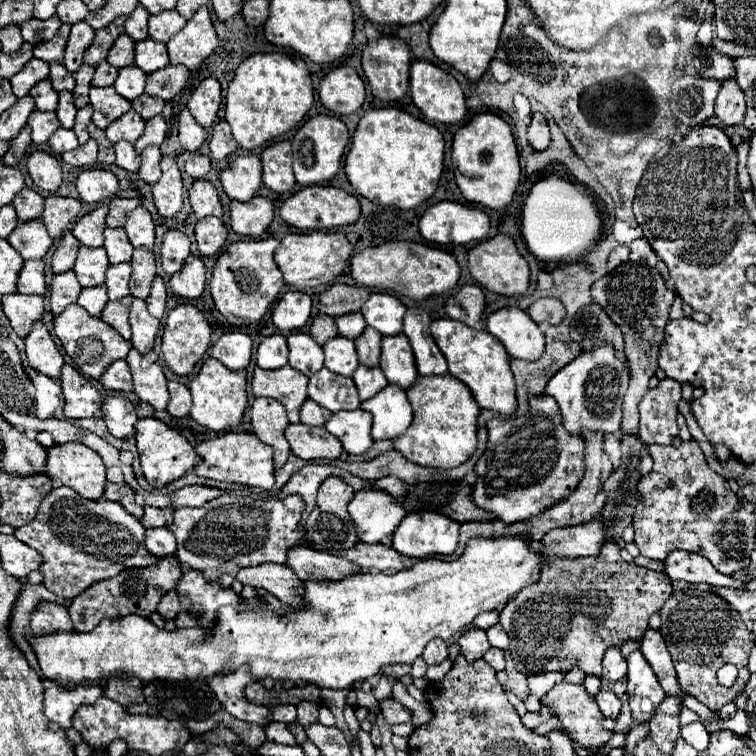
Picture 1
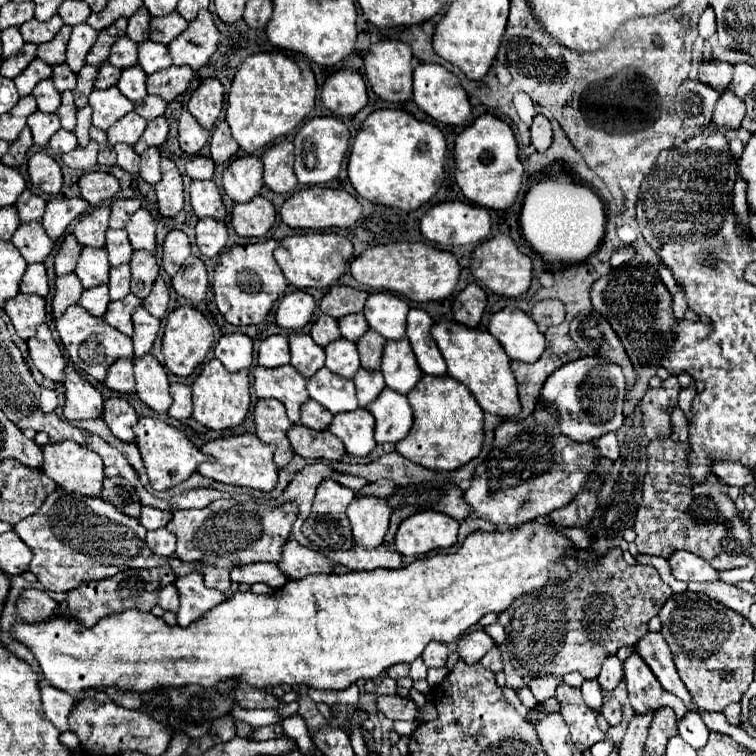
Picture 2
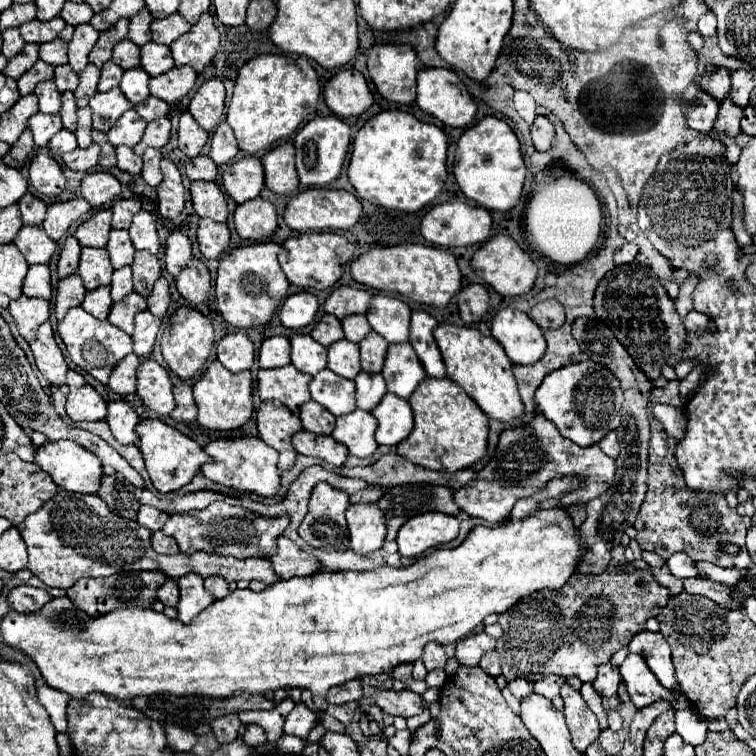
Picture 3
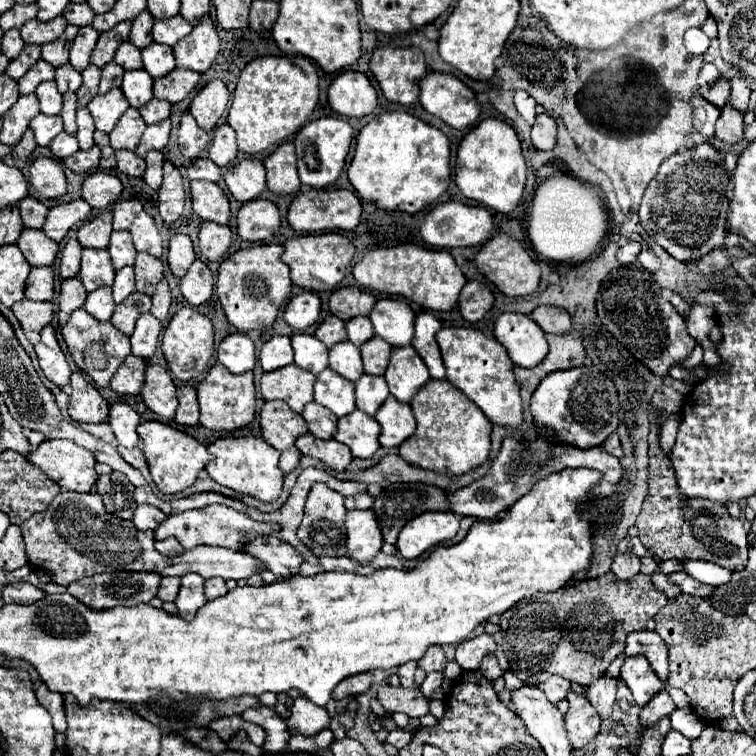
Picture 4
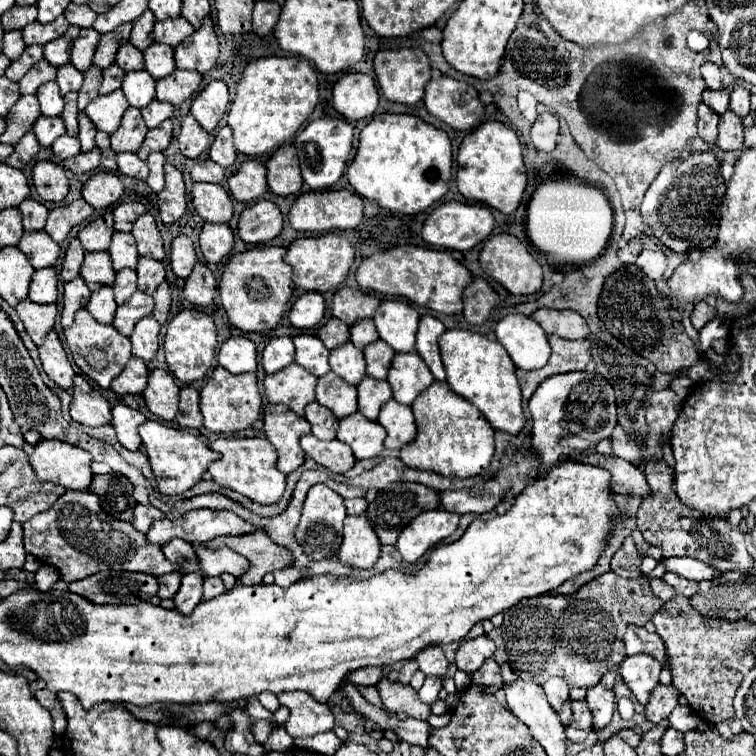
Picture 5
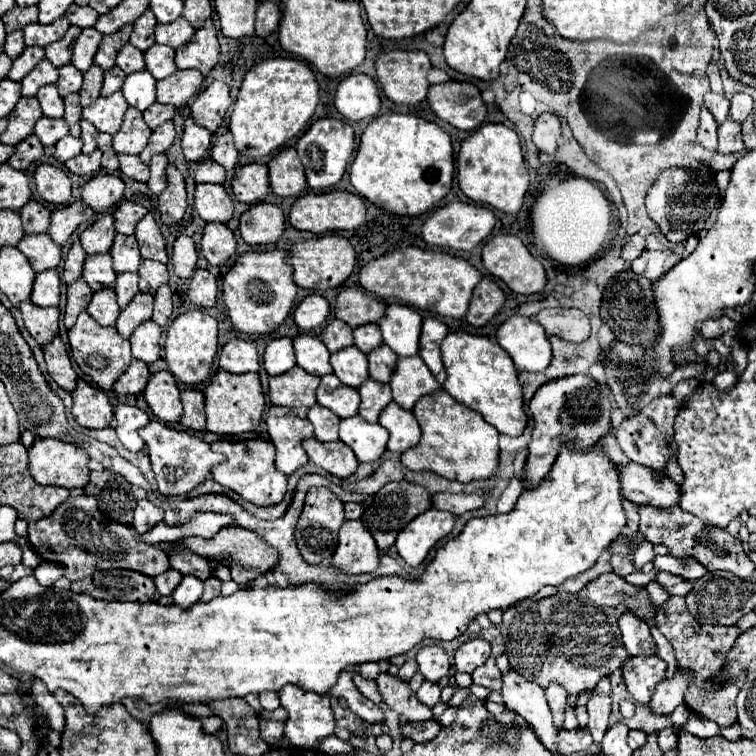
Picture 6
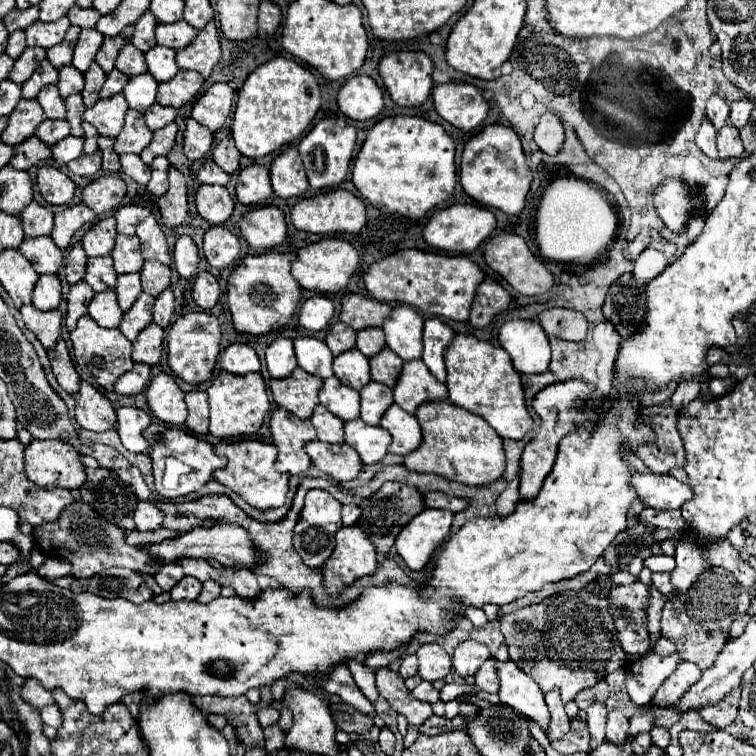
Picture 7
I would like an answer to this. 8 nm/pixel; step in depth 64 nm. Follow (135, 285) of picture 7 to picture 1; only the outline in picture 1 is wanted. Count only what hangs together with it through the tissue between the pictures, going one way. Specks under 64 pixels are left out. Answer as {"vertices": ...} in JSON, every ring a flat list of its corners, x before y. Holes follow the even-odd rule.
{"vertices":[[130,264,108,266,108,270,106,270,108,298,110,298,110,300,120,300,120,298,128,296,128,294,130,294,128,280,130,280]]}

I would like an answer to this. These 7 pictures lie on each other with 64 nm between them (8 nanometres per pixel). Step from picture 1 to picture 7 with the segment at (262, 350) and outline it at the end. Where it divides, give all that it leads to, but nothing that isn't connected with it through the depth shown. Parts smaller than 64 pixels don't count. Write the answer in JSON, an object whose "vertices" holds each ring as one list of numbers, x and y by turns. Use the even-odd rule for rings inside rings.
{"vertices":[[276,338,266,348,266,366,272,378,284,378,298,366,290,338]]}

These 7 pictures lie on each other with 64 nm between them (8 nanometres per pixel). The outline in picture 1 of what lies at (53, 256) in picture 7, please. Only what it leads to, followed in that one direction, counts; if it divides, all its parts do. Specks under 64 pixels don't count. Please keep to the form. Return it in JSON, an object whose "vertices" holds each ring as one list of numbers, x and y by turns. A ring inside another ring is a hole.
{"vertices":[[38,218,32,222,20,222,18,228,8,236,8,242,24,260,44,258,52,246,52,238,44,228,44,222]]}

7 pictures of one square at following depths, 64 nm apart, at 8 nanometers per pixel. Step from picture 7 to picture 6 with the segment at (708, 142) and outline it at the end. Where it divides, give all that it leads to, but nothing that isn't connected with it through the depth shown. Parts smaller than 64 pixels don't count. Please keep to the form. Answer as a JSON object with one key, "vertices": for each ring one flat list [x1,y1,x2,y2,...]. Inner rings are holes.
{"vertices":[[702,108,700,110,700,126,698,126,698,142,708,150,716,150,716,142,718,142,716,128,718,128,718,124,716,124,714,116,706,108]]}

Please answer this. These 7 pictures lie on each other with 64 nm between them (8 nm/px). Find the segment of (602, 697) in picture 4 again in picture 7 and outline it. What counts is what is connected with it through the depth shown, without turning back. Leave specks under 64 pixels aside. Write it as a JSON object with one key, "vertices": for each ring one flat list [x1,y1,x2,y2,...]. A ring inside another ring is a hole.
{"vertices":[[594,702,588,710,588,730,590,730,590,748,598,748,604,742,604,728,606,728,606,718,608,718,608,710,606,704,602,702]]}

